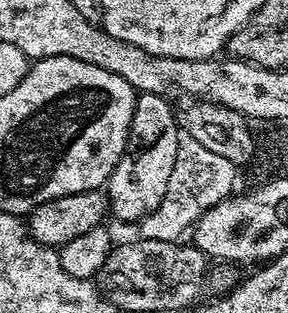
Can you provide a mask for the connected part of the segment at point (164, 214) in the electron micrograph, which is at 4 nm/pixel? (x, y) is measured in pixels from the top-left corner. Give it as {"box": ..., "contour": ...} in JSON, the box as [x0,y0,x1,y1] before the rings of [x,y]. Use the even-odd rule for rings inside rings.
{"box":[138,132,236,241],"contour":[[[180,132],[177,143],[177,163],[173,163],[173,175],[169,175],[169,187],[165,187],[165,199],[153,210],[149,216],[138,222],[138,236],[145,241],[178,241],[184,235],[183,232],[190,230],[207,209],[212,208],[219,201],[232,196],[235,185],[236,166],[229,163],[229,159],[221,159],[214,151],[209,151],[197,139],[193,139],[185,132]]]}

